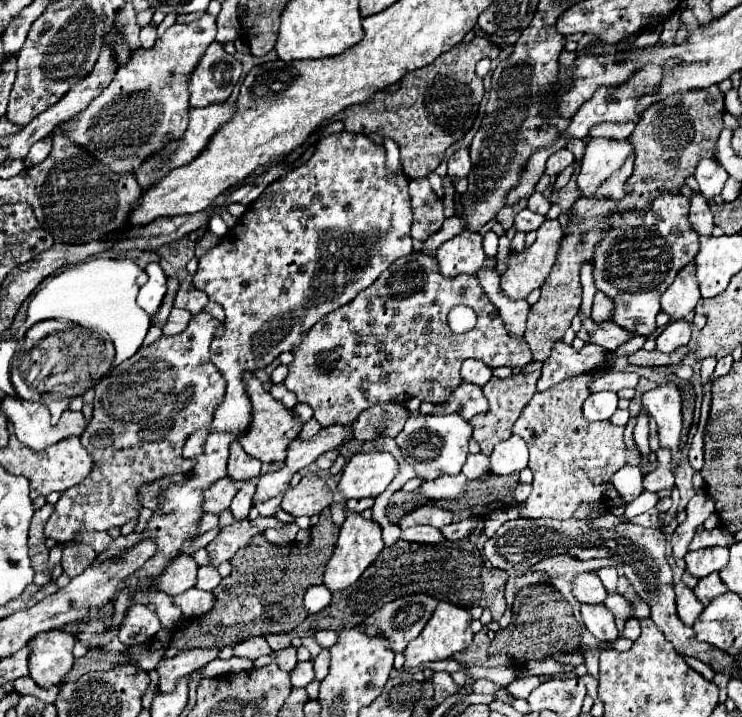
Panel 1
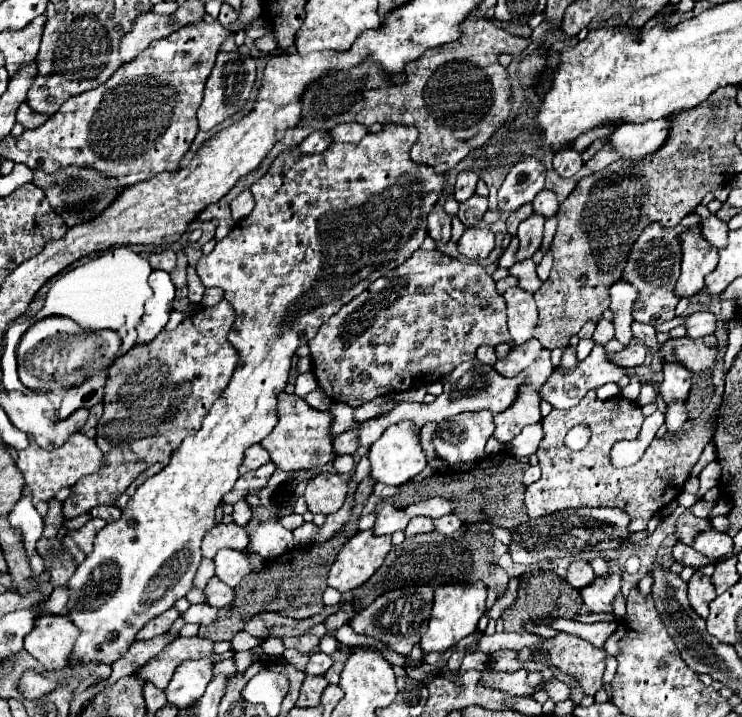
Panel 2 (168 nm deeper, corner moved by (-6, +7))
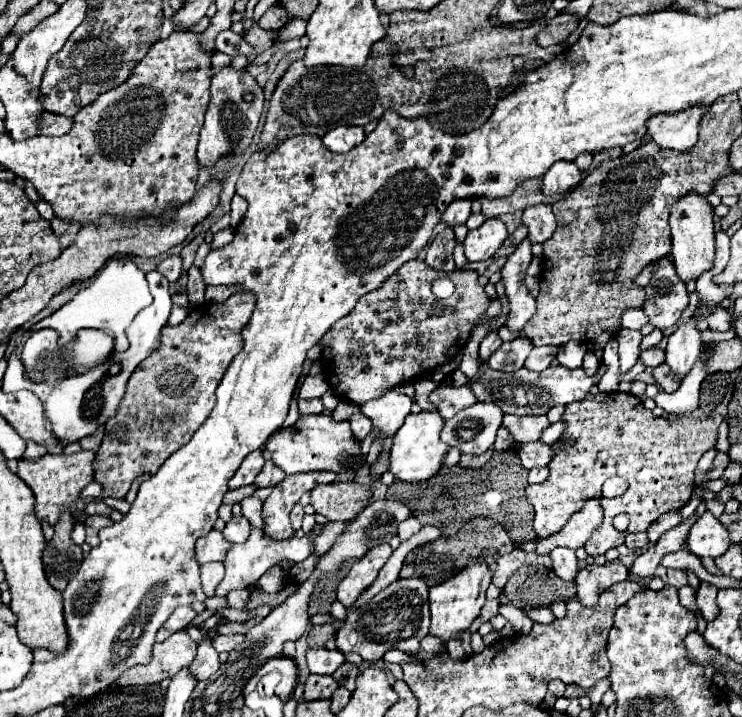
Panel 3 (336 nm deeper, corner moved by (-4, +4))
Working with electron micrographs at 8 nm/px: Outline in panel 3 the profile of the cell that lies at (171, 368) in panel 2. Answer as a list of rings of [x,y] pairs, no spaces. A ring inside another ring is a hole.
[[[250,291],[236,293],[228,297],[228,301],[224,303],[200,305],[198,309],[192,309],[190,315],[180,325],[176,327],[166,325],[162,329],[160,347],[148,359],[144,359],[132,373],[126,395],[120,403],[120,411],[116,417],[112,417],[106,423],[104,431],[106,435],[94,459],[94,479],[106,487],[106,499],[108,497],[124,499],[136,477],[144,473],[154,475],[162,467],[162,463],[180,447],[184,447],[190,441],[190,437],[196,433],[196,429],[206,421],[216,403],[214,391],[218,383],[222,381],[230,361],[242,351],[244,341],[240,331],[248,323],[254,305],[256,297]]]

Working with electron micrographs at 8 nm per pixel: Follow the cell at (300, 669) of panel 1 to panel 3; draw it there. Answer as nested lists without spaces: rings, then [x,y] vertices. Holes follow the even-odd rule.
[[[318,647],[318,649],[308,649],[306,651],[306,661],[308,661],[310,673],[332,675],[346,659],[344,659],[344,653],[340,653],[336,649],[330,651],[326,647]]]

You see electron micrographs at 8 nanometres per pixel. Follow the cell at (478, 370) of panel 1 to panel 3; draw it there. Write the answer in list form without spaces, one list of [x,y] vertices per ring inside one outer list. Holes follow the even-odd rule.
[[[490,331],[490,333],[482,339],[482,343],[480,343],[480,357],[482,357],[484,361],[488,361],[490,355],[492,355],[500,345],[502,345],[502,339],[498,337],[498,331]]]

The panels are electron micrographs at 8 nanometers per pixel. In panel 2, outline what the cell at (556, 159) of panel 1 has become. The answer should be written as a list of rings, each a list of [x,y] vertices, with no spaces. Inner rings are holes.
[[[564,148],[564,150],[560,150],[560,152],[554,154],[554,170],[560,176],[570,178],[580,168],[582,168],[582,158],[580,158],[580,154],[574,148]]]

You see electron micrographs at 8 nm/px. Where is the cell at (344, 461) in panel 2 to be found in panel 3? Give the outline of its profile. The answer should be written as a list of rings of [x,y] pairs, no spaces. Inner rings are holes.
[[[312,471],[312,473],[300,473],[300,475],[288,475],[280,485],[272,489],[268,499],[262,507],[262,519],[264,519],[264,531],[272,539],[290,539],[294,537],[294,529],[290,525],[290,511],[292,505],[298,503],[298,499],[304,493],[310,493],[314,487],[322,483],[332,483],[336,479],[330,471]]]

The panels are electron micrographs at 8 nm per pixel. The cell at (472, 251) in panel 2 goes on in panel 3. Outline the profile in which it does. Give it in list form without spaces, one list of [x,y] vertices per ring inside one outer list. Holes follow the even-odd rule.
[[[486,219],[478,229],[468,231],[464,239],[464,251],[468,261],[490,259],[508,237],[506,225],[500,219]]]

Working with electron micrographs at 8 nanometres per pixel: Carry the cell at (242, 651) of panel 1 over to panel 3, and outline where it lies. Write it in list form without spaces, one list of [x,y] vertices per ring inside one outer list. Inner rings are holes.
[[[218,635],[218,637],[214,637],[214,647],[216,647],[218,653],[222,653],[222,651],[232,651],[232,649],[236,649],[242,641],[244,641],[244,635],[228,635],[228,637]]]

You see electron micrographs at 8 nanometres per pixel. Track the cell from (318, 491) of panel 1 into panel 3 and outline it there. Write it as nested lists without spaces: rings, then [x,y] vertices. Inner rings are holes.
[[[356,481],[328,483],[312,491],[312,507],[328,521],[352,521],[370,501],[372,487]]]

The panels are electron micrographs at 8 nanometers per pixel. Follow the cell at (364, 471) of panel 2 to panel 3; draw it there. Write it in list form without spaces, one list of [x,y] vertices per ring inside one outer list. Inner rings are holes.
[[[388,391],[380,399],[362,403],[360,411],[372,419],[374,437],[378,437],[382,433],[386,437],[392,437],[402,427],[406,415],[410,413],[410,407],[412,407],[412,401],[406,395]]]

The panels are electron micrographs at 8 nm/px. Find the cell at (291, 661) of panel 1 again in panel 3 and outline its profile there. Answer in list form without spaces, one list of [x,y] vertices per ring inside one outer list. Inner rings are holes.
[[[316,625],[316,627],[312,627],[312,631],[308,635],[308,645],[310,647],[320,647],[330,637],[334,637],[334,633],[336,633],[336,629],[332,625]]]

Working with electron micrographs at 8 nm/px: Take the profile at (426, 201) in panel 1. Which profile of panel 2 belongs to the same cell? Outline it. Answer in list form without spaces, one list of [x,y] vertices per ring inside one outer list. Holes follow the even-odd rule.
[[[436,204],[428,214],[428,236],[434,242],[448,242],[450,240],[450,216]]]

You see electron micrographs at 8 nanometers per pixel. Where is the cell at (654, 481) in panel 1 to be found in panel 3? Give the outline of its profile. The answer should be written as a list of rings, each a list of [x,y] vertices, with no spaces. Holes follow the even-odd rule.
[[[700,355],[696,365],[684,377],[684,381],[682,381],[682,385],[680,385],[680,389],[676,393],[658,391],[658,395],[654,397],[656,405],[662,407],[666,413],[672,413],[672,415],[686,415],[686,413],[694,411],[698,407],[698,389],[700,389],[700,383],[708,375],[704,363],[706,363],[706,357]]]

